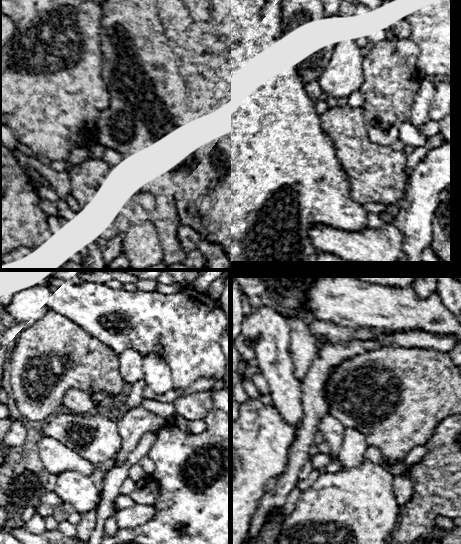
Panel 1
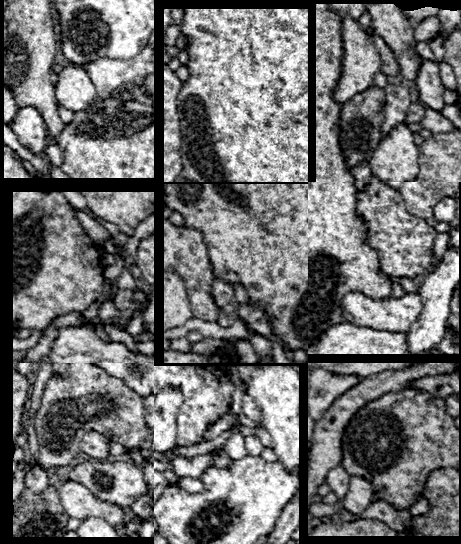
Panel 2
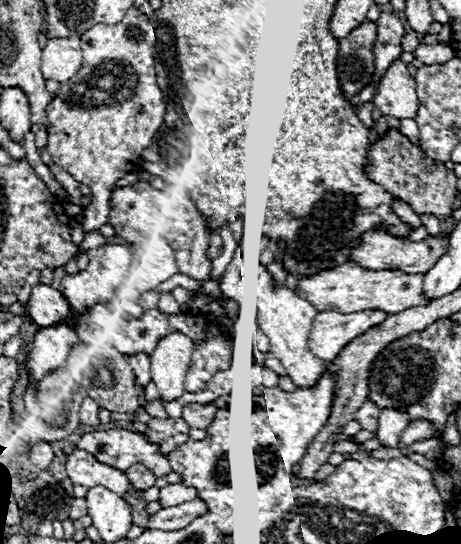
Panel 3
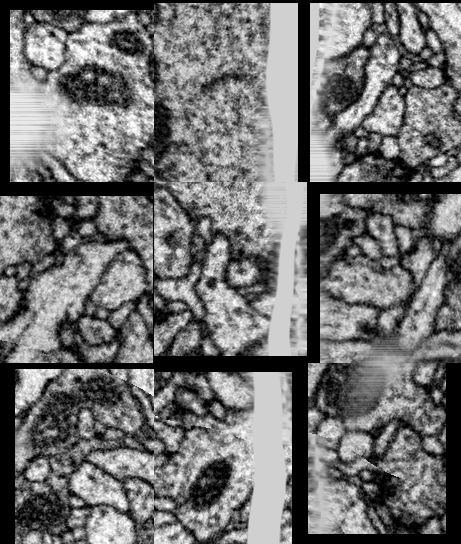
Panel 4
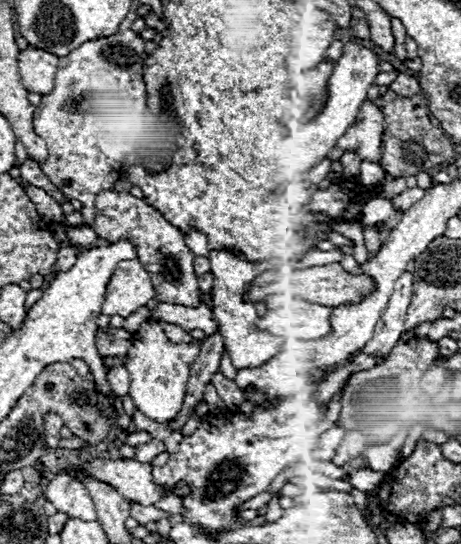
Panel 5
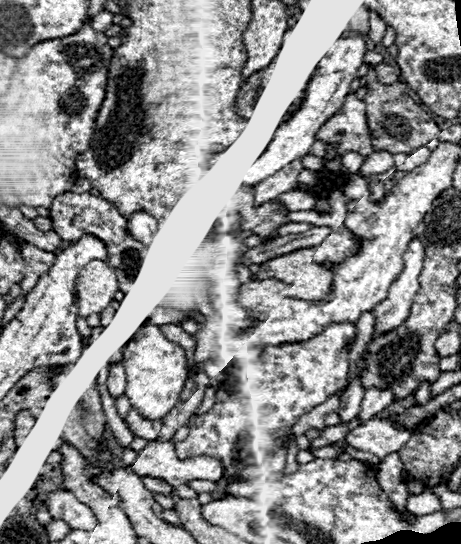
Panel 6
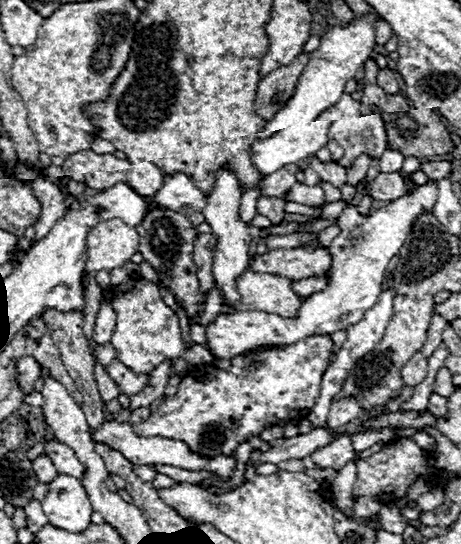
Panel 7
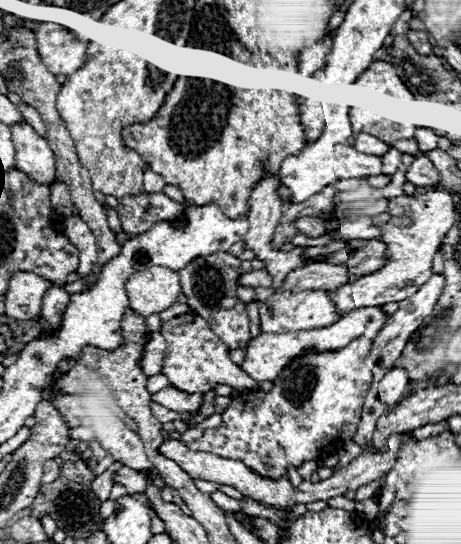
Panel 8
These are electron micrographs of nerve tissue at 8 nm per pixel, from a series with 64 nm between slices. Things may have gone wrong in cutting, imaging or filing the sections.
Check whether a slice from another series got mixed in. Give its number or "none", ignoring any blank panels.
none

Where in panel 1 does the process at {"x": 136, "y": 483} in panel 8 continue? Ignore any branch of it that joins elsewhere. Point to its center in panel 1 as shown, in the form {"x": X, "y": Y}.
{"x": 55, "y": 456}

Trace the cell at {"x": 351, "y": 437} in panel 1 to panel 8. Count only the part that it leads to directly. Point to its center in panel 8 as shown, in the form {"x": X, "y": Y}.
{"x": 391, "y": 390}

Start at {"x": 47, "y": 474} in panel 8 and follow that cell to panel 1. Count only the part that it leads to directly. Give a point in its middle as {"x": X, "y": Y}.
{"x": 17, "y": 436}

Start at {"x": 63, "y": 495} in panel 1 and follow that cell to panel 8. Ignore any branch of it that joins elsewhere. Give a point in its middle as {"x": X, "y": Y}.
{"x": 130, "y": 524}

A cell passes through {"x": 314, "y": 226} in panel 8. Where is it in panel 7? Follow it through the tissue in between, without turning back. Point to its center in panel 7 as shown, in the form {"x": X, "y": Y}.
{"x": 273, "y": 208}

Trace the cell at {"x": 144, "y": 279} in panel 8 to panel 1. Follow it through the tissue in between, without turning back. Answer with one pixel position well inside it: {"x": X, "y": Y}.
{"x": 142, "y": 243}

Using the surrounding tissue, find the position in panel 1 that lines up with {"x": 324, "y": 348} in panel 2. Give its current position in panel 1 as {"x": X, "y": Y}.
{"x": 301, "y": 294}

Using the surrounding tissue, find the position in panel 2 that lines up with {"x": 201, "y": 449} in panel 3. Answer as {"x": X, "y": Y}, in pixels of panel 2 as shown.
{"x": 186, "y": 497}

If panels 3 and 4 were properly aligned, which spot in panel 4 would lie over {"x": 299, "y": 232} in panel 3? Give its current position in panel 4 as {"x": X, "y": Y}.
{"x": 264, "y": 260}

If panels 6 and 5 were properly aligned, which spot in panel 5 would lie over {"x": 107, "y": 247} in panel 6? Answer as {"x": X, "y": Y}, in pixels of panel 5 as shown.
{"x": 148, "y": 249}

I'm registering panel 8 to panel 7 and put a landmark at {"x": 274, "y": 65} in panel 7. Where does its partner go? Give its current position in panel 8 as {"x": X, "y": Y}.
{"x": 313, "y": 67}

